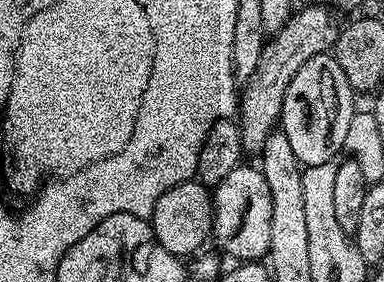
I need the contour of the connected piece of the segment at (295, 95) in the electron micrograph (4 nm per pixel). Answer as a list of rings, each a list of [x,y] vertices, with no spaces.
[[[323,53],[300,65],[288,93],[284,93],[280,130],[287,135],[303,168],[329,163],[337,151],[343,150],[348,125],[356,112],[354,98],[356,92],[348,85],[348,77],[344,77],[344,69],[340,69],[333,54]]]

